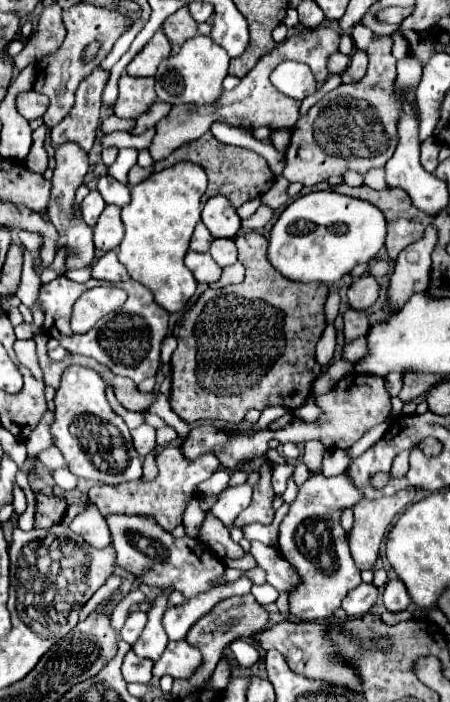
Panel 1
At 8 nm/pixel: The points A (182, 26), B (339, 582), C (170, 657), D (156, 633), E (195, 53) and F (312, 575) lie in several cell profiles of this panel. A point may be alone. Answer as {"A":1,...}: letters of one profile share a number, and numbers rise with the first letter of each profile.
{"A":1,"B":2,"C":3,"D":4,"E":5,"F":2}

